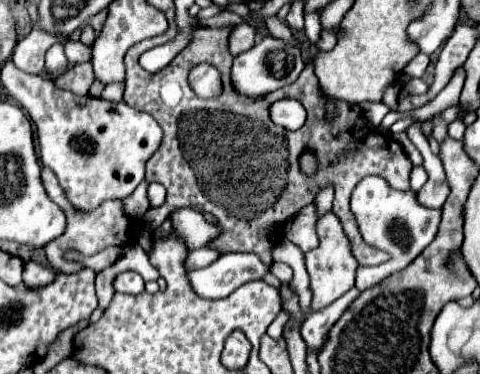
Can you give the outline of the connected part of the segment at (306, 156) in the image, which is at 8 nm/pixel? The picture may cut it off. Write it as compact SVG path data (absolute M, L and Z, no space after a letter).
M306 150L300 156L300 167L302 172L308 176L312 176L317 169L317 160L313 152Z

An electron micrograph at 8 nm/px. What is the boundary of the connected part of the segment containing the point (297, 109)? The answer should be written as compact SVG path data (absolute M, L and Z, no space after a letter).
M278 100L270 106L270 118L276 126L286 130L298 130L306 120L306 110L298 100Z

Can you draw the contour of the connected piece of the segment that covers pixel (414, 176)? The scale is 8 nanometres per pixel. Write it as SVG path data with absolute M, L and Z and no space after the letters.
M414 166L412 174L410 174L410 188L412 188L412 192L418 192L426 184L426 180L428 180L426 168L424 166Z

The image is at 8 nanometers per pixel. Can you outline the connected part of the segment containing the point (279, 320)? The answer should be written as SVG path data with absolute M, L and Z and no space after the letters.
M280 312L280 314L276 316L276 320L270 324L270 328L268 328L268 336L274 338L274 340L280 340L280 338L282 338L282 326L284 326L284 322L286 322L286 314Z

